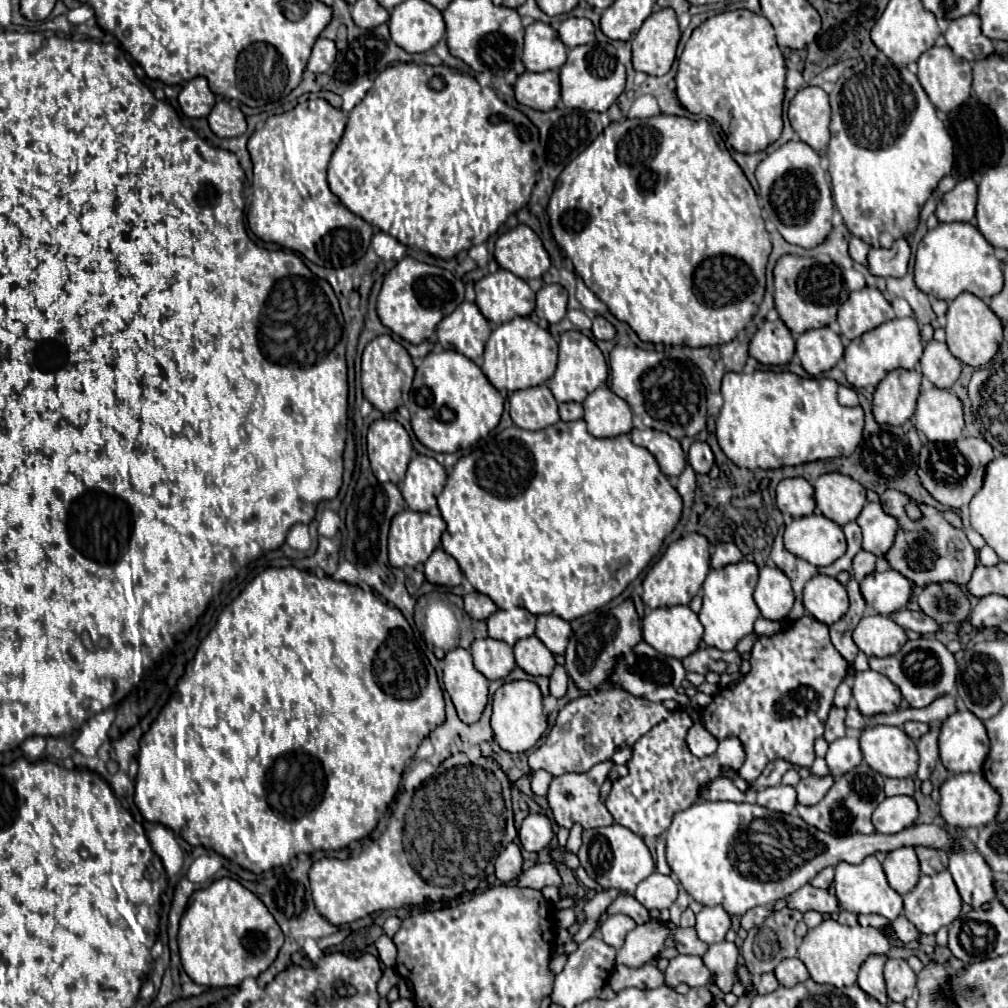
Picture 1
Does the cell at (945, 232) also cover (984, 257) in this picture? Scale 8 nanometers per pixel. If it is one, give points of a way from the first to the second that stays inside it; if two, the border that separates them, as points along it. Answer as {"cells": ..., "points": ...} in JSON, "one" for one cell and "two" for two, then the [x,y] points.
{"cells":"one","points":[[969,259]]}

